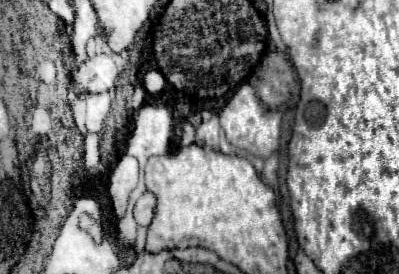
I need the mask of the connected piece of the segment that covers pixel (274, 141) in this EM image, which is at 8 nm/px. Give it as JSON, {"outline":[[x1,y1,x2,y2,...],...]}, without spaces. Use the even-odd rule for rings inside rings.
{"outline":[[242,84,220,112,220,126,224,128,226,138,234,146,244,148,244,150,248,150,248,152,252,152,260,158,268,158,278,148,280,124,282,124,282,114,264,108,258,102,258,98,254,94,254,88,250,84]]}

